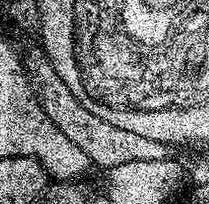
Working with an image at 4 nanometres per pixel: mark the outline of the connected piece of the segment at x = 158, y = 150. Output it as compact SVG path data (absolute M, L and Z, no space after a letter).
M36 46L28 53L25 52L25 70L32 80L32 88L42 105L43 112L50 117L50 121L65 133L70 141L82 149L93 166L111 169L131 161L158 161L171 158L172 149L169 144L145 137L140 133L133 133L128 129L119 129L116 125L97 117L76 97L68 85L58 76L43 48Z

